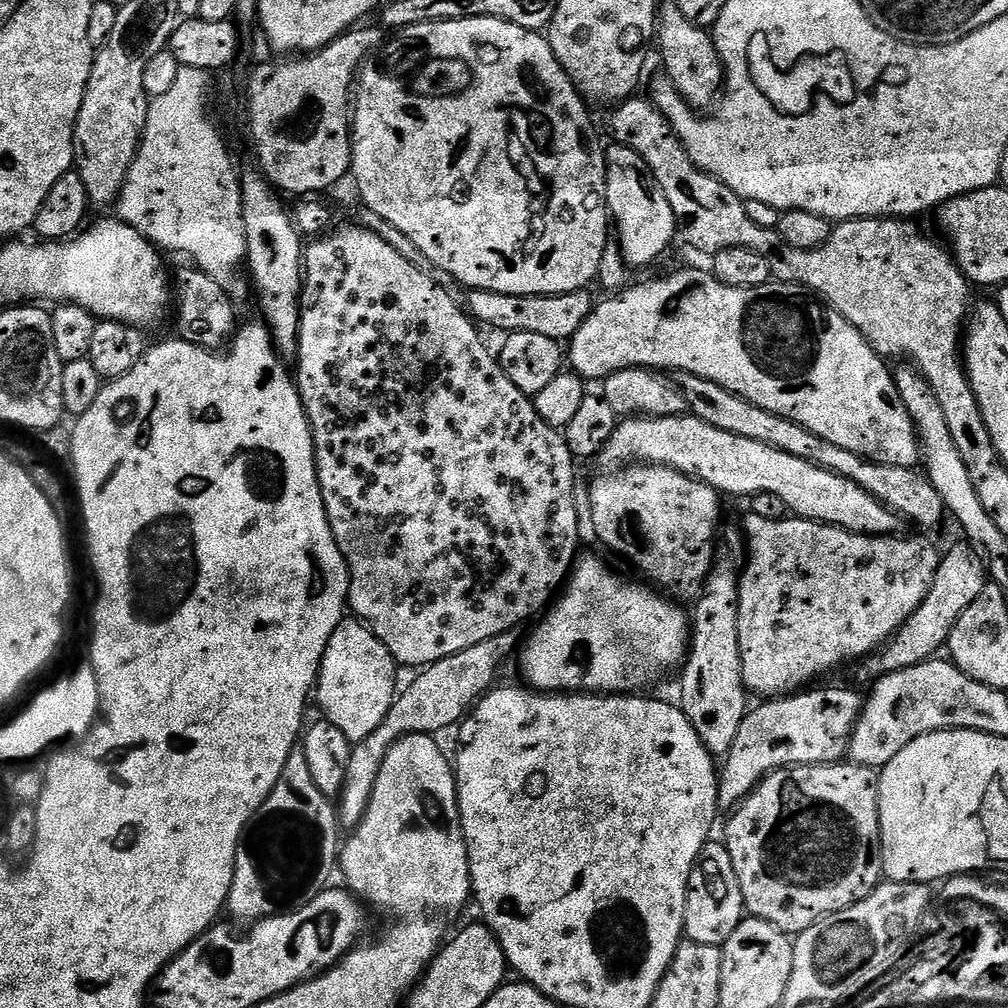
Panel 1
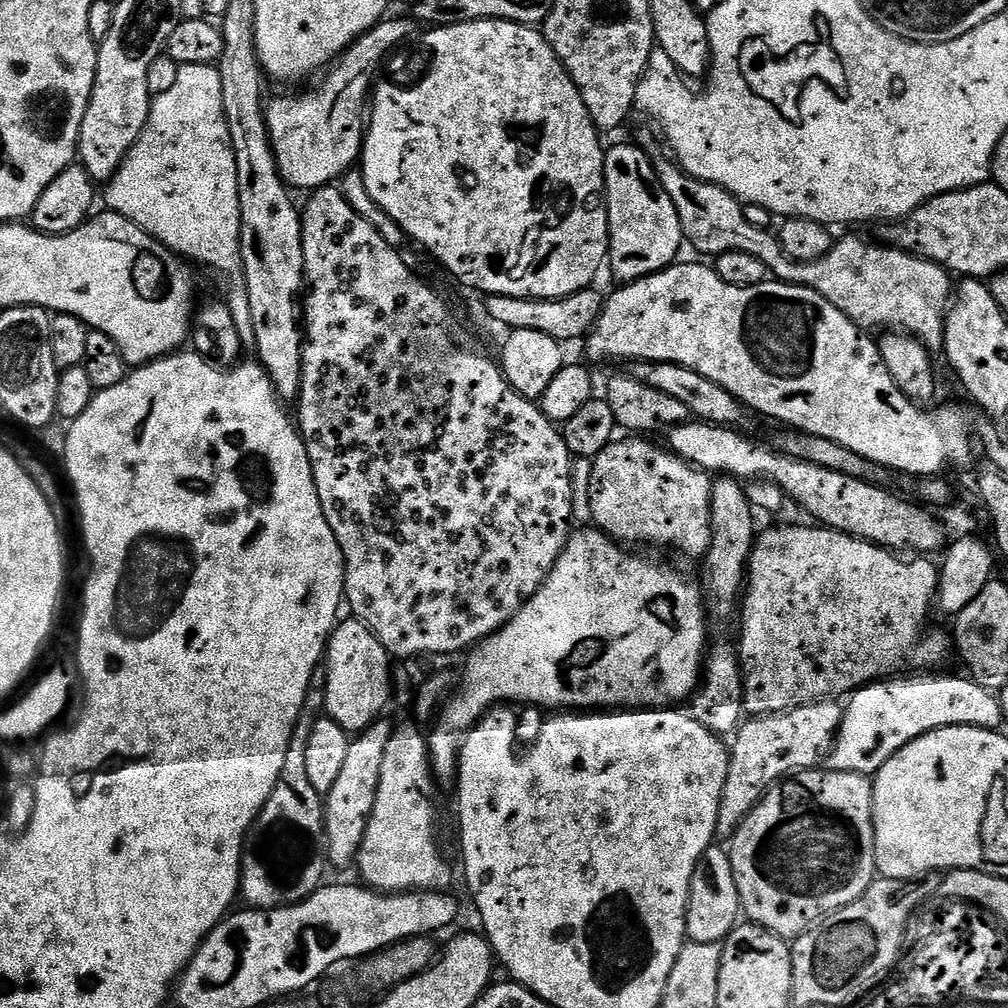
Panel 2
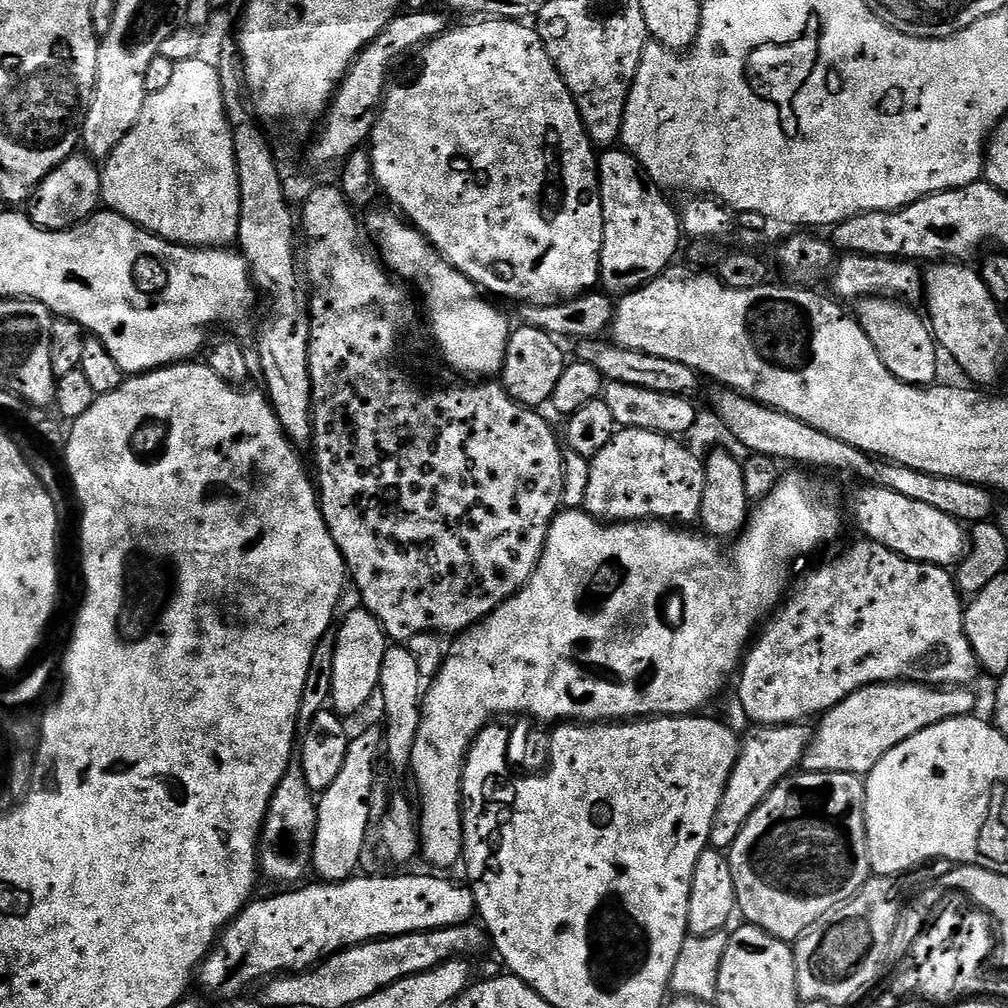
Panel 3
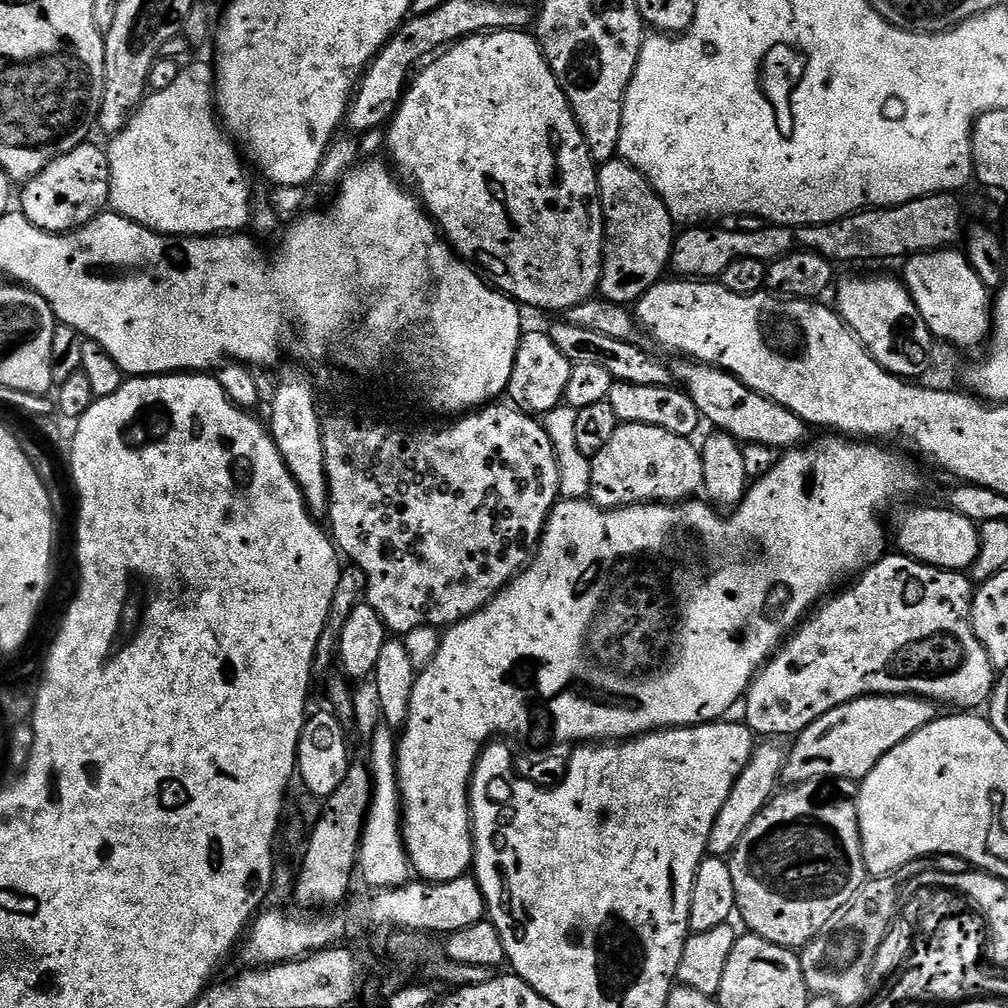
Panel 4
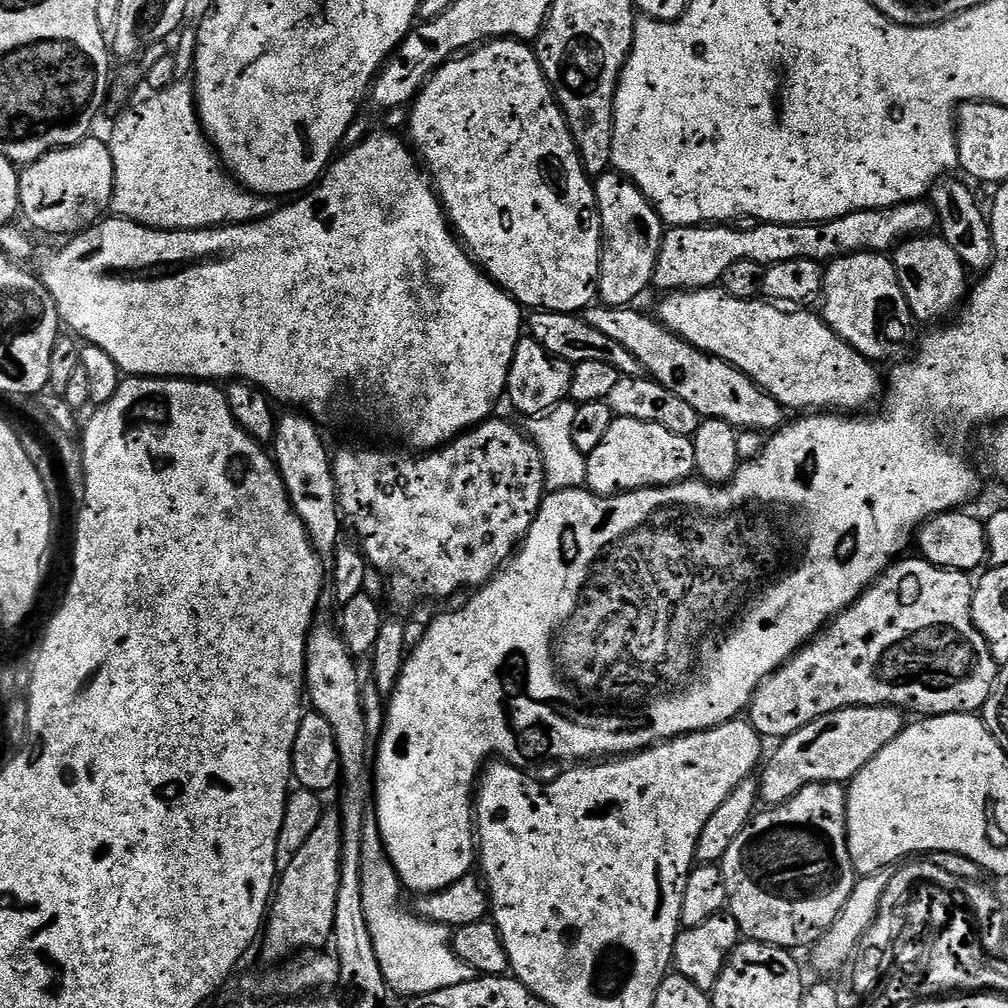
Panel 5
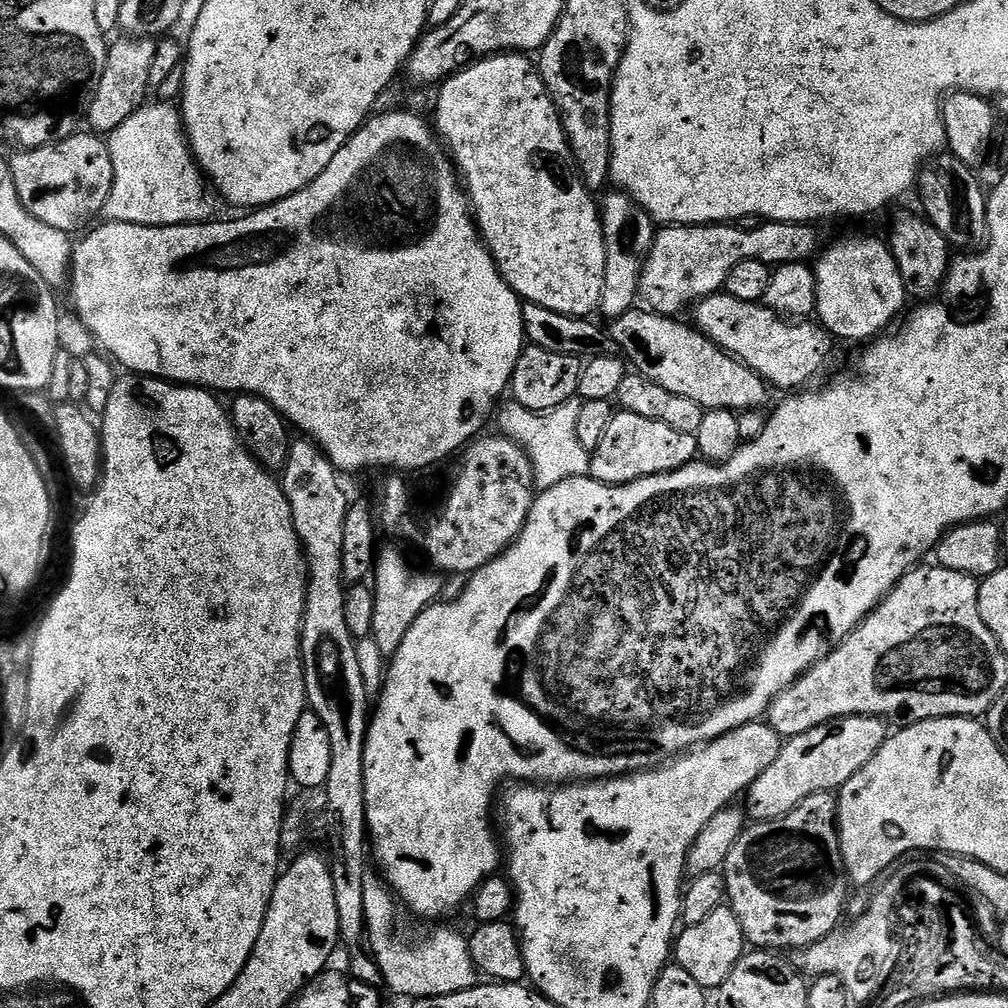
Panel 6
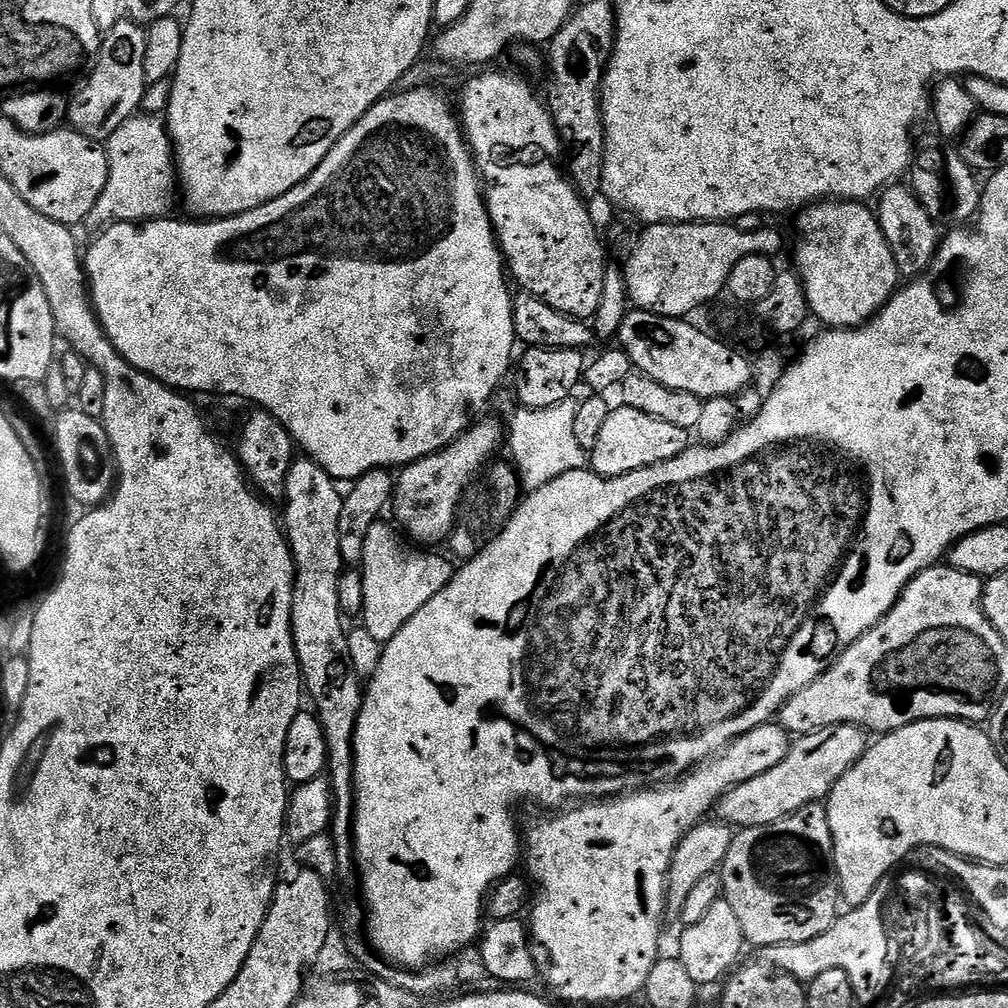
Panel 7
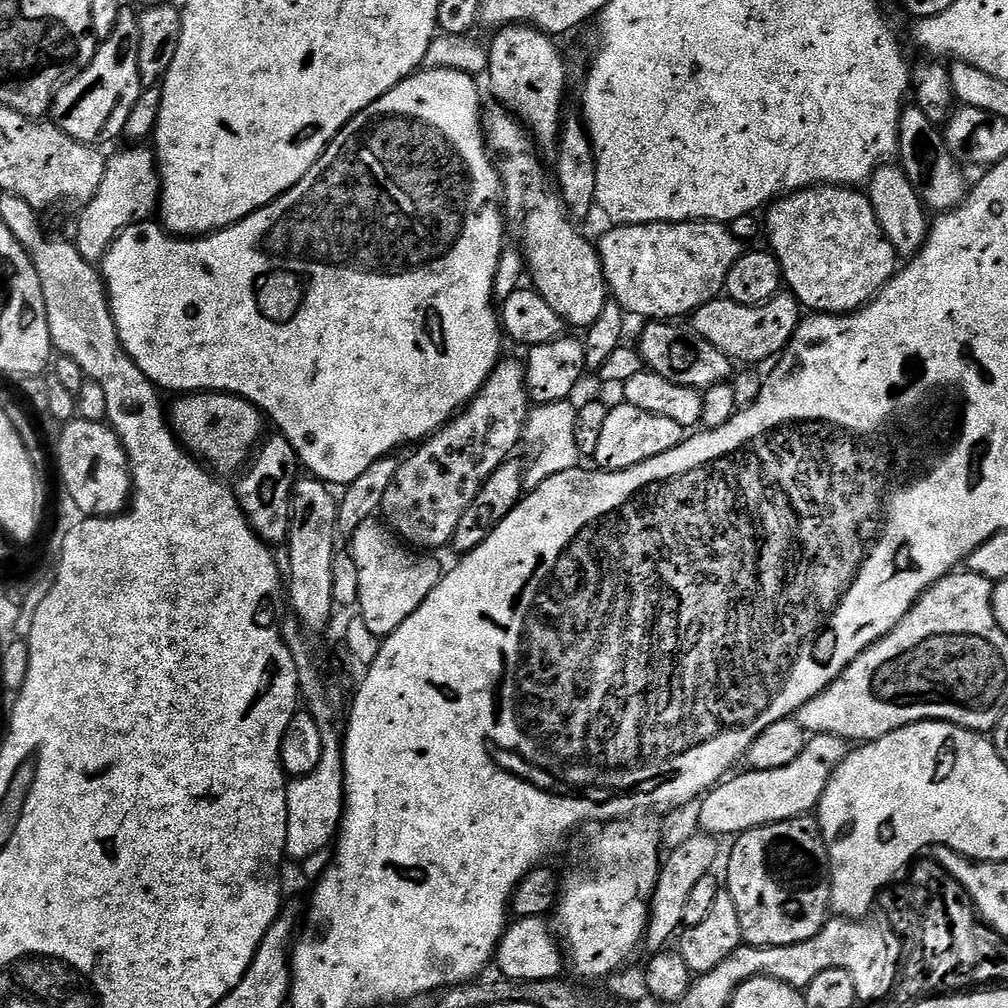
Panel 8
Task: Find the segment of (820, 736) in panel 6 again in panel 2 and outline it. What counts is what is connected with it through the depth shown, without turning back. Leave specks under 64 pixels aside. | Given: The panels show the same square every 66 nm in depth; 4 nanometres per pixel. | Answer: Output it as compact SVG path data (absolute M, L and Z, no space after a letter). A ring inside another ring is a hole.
M920 674L924 676L908 676L905 680L900 678L884 678L879 682L865 684L851 693L844 709L844 721L836 732L836 743L826 757L826 764L833 772L857 772L872 778L880 768L898 754L910 742L920 736L930 734L939 728L950 726L974 726L975 728L999 729L1000 719L1005 719L1006 714L1000 709L999 699L988 689L978 686L967 675L961 676L936 676L940 674Z

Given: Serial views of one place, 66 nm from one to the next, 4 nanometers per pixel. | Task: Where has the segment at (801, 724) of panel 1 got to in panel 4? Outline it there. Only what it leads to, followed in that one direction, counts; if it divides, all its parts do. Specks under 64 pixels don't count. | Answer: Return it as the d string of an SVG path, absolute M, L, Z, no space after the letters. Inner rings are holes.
M760 742L753 747L752 757L746 770L742 770L742 774L738 774L738 778L730 790L730 798L726 798L722 810L718 810L718 818L714 818L714 826L710 830L708 839L707 855L724 858L733 852L738 846L742 834L746 834L746 830L750 830L750 822L754 822L757 814L776 795L784 774L786 759L785 749L780 749L776 744L779 743Z

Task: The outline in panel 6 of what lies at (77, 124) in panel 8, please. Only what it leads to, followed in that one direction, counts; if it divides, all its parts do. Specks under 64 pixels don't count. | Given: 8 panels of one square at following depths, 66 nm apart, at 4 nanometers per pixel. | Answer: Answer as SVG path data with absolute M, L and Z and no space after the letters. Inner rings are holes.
M152 38L123 39L124 40L116 41L113 39L111 41L104 73L100 80L95 81L94 89L96 88L96 93L94 93L93 96L91 93L90 99L86 104L86 124L87 127L96 134L107 134L113 132L118 126L122 126L122 122L126 122L126 118L130 118L130 114L134 114L137 108L141 107L146 100L143 88L147 89L149 87L150 62L154 60L157 41Z

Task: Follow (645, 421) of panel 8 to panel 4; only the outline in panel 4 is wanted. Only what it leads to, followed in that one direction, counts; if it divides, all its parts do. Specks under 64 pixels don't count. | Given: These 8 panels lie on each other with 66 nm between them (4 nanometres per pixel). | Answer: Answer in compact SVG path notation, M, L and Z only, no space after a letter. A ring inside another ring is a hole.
M619 424L614 430L614 435L610 437L610 442L606 442L606 446L602 446L602 450L598 450L596 456L591 457L592 469L590 470L590 488L588 495L593 504L597 504L600 508L629 508L632 504L679 504L687 502L697 495L703 489L704 479L702 478L702 458L700 457L700 449L687 436L679 436L678 434L670 434L670 430L662 430L658 426L646 426L645 424Z

